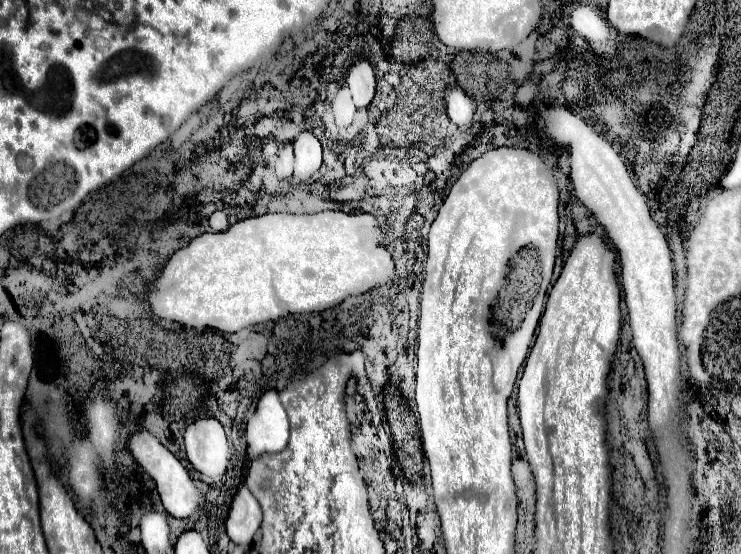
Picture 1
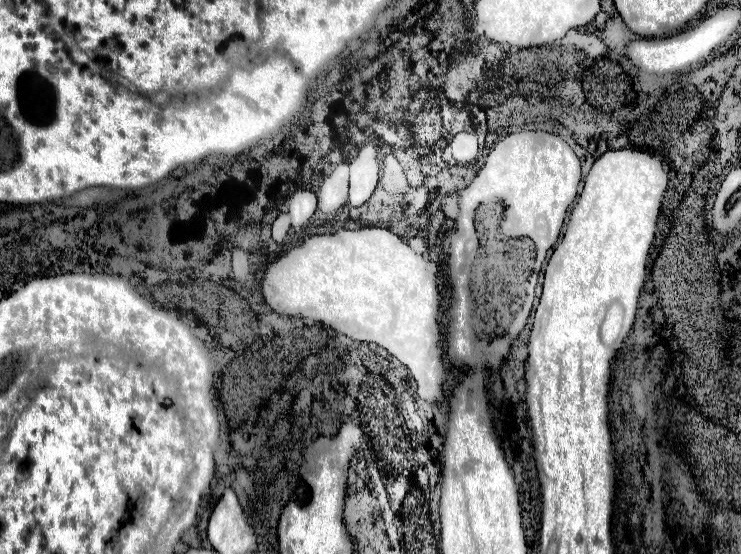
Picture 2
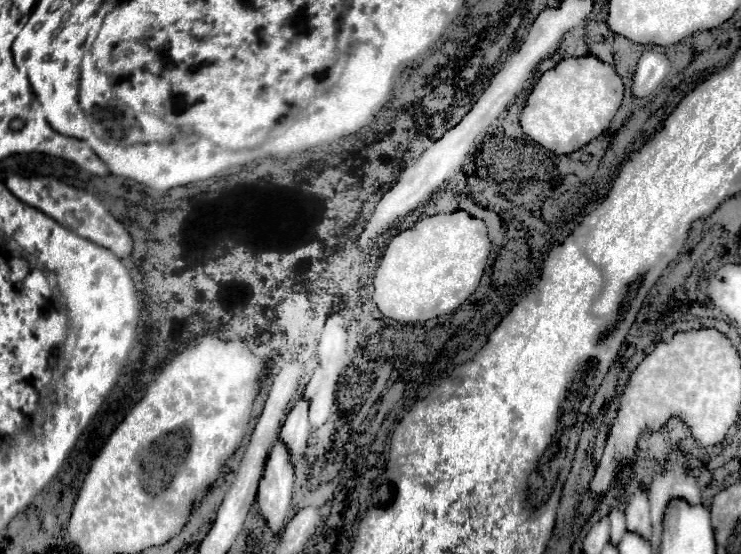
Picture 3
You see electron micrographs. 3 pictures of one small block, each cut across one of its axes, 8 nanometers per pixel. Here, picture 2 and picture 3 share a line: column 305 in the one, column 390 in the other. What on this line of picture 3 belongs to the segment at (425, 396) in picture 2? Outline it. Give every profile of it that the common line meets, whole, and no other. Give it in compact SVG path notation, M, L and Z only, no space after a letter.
M464 210L420 220L412 230L394 236L386 246L374 278L378 310L400 322L422 322L456 310L478 288L490 246L486 222L472 218Z

